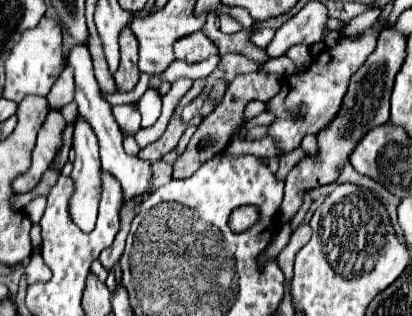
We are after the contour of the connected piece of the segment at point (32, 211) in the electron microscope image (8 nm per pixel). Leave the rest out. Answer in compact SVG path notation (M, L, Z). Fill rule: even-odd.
M37 197L37 199L33 199L33 201L23 209L23 213L29 215L29 221L31 221L33 225L41 221L43 211L45 211L45 197Z

